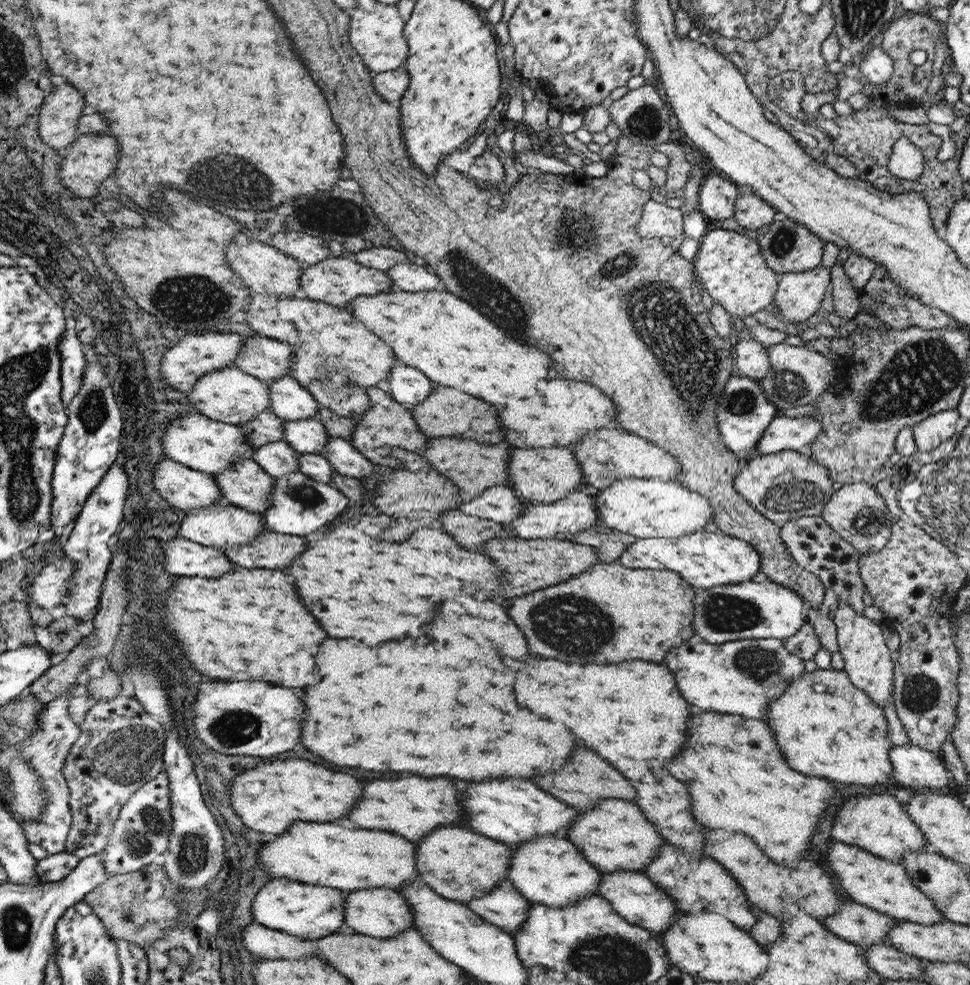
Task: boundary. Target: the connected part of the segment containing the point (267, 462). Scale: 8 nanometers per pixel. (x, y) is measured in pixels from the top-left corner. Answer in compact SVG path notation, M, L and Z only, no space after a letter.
M286 441L269 442L253 450L252 460L273 477L299 472L298 452Z

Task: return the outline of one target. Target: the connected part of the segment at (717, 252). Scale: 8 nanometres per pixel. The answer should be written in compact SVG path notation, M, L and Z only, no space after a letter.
M722 228L710 230L703 236L694 264L703 289L707 290L713 302L723 306L731 316L741 319L768 308L775 299L782 277L767 267L758 239Z

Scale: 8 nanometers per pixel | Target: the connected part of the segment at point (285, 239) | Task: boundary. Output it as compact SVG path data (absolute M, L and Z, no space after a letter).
M280 232L274 234L274 244L286 256L294 257L304 266L314 266L328 258L328 246L323 238L310 236L304 232Z

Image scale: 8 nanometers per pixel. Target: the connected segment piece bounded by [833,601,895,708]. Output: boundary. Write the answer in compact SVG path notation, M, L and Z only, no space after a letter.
M846 601L838 602L838 609L833 619L837 626L839 653L845 659L843 671L848 673L854 686L864 690L876 704L883 708L895 686L893 685L893 662L890 657L892 654L884 642L880 623L868 619L863 612L856 612Z

